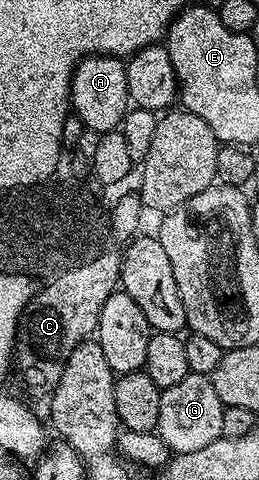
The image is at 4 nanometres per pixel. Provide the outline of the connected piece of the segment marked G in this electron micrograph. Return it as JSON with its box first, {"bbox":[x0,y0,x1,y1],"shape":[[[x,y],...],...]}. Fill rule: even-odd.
{"bbox":[155,373,224,454],"shape":[[[187,373],[181,383],[173,383],[173,387],[161,392],[161,412],[157,415],[157,427],[155,432],[171,448],[172,454],[198,451],[206,447],[219,437],[223,436],[221,419],[223,418],[224,406],[213,387],[210,376],[201,373]]]}

